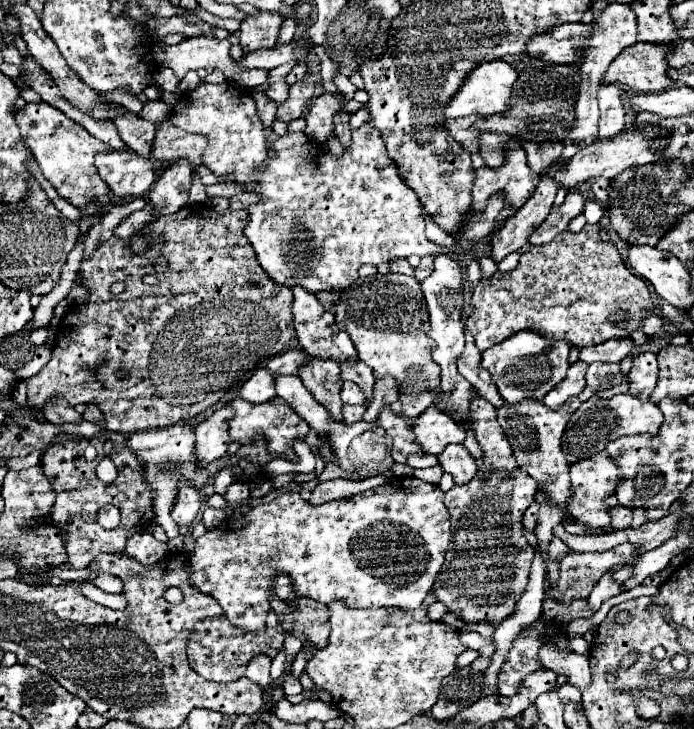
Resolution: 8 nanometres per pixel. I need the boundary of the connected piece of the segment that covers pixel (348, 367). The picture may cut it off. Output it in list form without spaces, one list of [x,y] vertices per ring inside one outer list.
[[[345,361],[341,365],[341,379],[355,381],[361,387],[361,391],[365,393],[367,405],[371,403],[371,399],[373,399],[373,385],[375,385],[375,377],[373,377],[371,367],[363,365],[363,361],[355,361],[355,363]]]

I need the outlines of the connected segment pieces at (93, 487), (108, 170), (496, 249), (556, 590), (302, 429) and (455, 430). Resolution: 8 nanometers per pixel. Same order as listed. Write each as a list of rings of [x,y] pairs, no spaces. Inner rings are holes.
[[[103,431],[103,439],[101,437],[79,439],[79,441],[65,439],[57,445],[47,447],[43,453],[41,467],[57,493],[57,501],[53,505],[51,517],[55,521],[55,527],[59,527],[67,535],[67,555],[69,555],[69,563],[65,565],[67,569],[83,569],[101,553],[123,553],[127,539],[139,531],[145,531],[153,523],[151,489],[147,487],[147,483],[143,479],[141,465],[139,465],[135,453],[131,453],[131,449],[127,449],[127,447],[123,449],[123,447],[125,447],[123,435]],[[105,441],[113,443],[113,451],[109,453],[109,459],[117,465],[117,471],[119,471],[119,477],[113,483],[103,483],[95,475],[95,467],[105,457],[105,453],[103,453]],[[87,445],[93,445],[99,449],[99,455],[95,461],[87,461],[83,457],[83,451]],[[107,503],[115,505],[121,511],[121,523],[113,531],[105,531],[97,523],[97,513]]]
[[[131,149],[95,153],[95,167],[113,195],[141,197],[155,183],[155,165],[151,159],[137,155]]]
[[[543,169],[541,181],[533,193],[533,197],[511,217],[505,221],[503,229],[499,227],[491,237],[491,257],[499,263],[505,255],[521,249],[527,243],[527,237],[535,231],[535,227],[549,215],[559,185],[555,185],[555,177],[551,177],[551,169]]]
[[[623,543],[601,553],[571,553],[559,563],[561,569],[557,583],[549,585],[549,579],[545,579],[545,593],[551,593],[555,601],[565,605],[569,605],[573,599],[587,599],[601,575],[609,571],[611,565],[631,557],[631,553],[631,543]]]
[[[237,397],[235,401],[231,401],[231,405],[237,411],[235,419],[229,421],[233,441],[241,441],[245,445],[245,443],[249,443],[249,439],[255,433],[263,433],[267,437],[267,449],[269,451],[281,453],[287,461],[293,459],[293,451],[291,451],[293,441],[295,441],[295,437],[305,437],[305,433],[309,431],[309,425],[281,397],[275,397],[275,399],[261,403],[261,405],[255,405],[255,403],[249,403],[249,401],[243,401],[241,397]],[[289,437],[293,437],[293,439],[289,439]]]
[[[429,407],[423,415],[413,419],[411,429],[415,433],[415,441],[427,455],[439,455],[451,443],[463,443],[465,429],[461,423],[451,421],[451,417],[437,407]]]

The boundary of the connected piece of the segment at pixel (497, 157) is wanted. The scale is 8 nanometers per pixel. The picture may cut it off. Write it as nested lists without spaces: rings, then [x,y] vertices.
[[[483,133],[479,135],[479,155],[485,159],[485,165],[489,167],[499,167],[503,163],[503,149],[501,149],[501,143],[509,141],[511,137],[507,135],[497,135],[497,133]]]

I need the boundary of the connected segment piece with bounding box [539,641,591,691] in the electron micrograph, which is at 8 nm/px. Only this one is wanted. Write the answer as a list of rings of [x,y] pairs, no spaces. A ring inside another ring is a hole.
[[[547,641],[543,649],[539,649],[539,663],[545,669],[553,669],[555,673],[565,673],[569,677],[569,683],[585,691],[591,683],[591,671],[589,671],[589,657],[579,655],[575,651],[559,649],[555,641]]]

